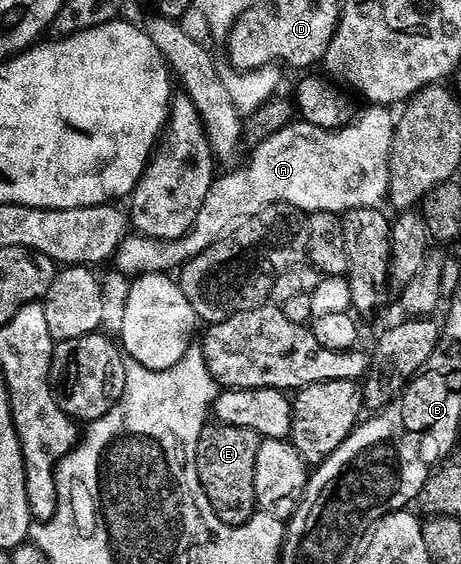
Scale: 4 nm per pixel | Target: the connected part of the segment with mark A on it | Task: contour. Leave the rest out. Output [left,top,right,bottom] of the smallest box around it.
[113,106,397,278]

